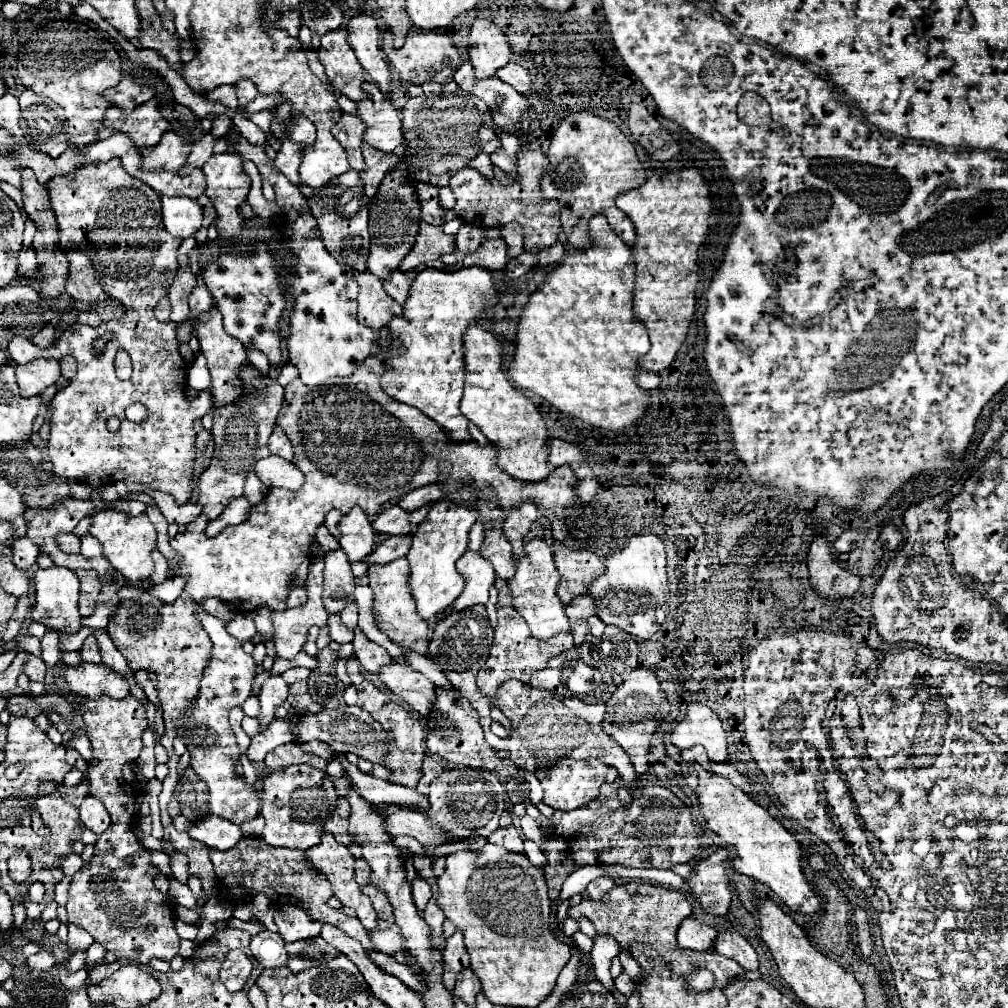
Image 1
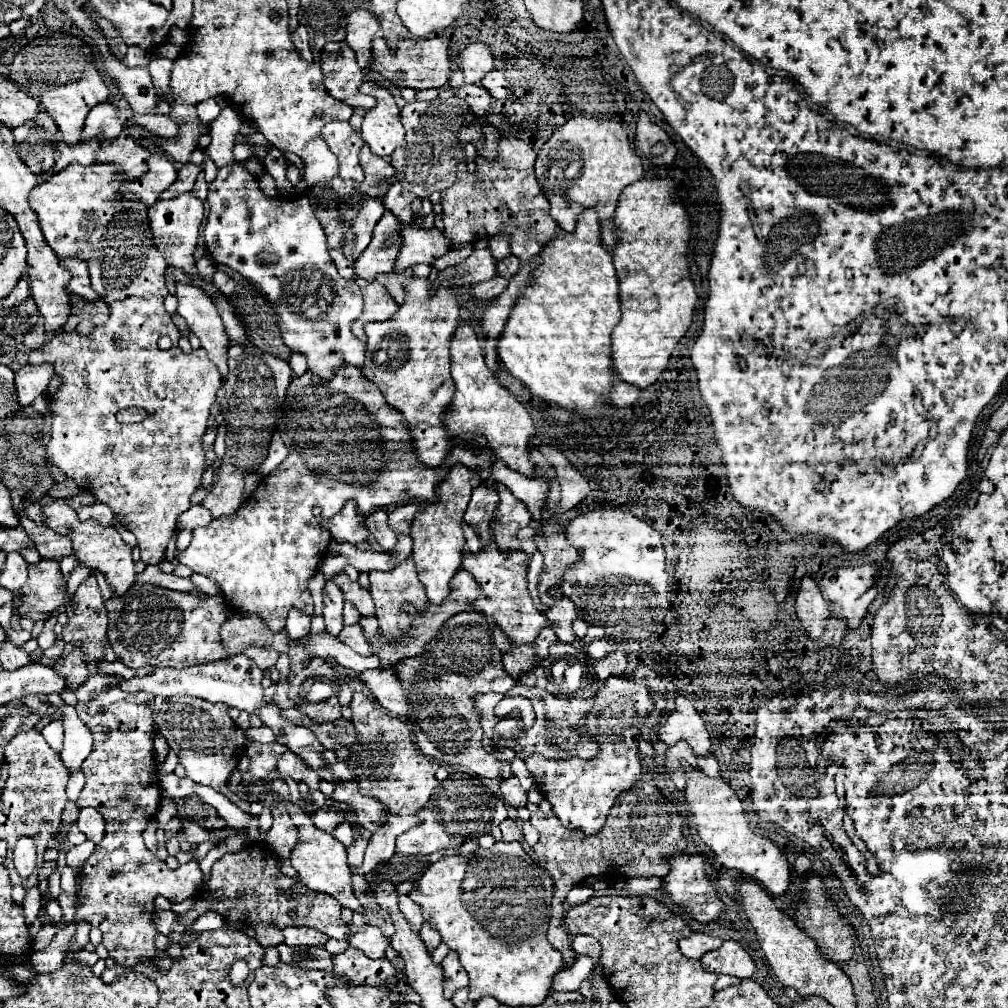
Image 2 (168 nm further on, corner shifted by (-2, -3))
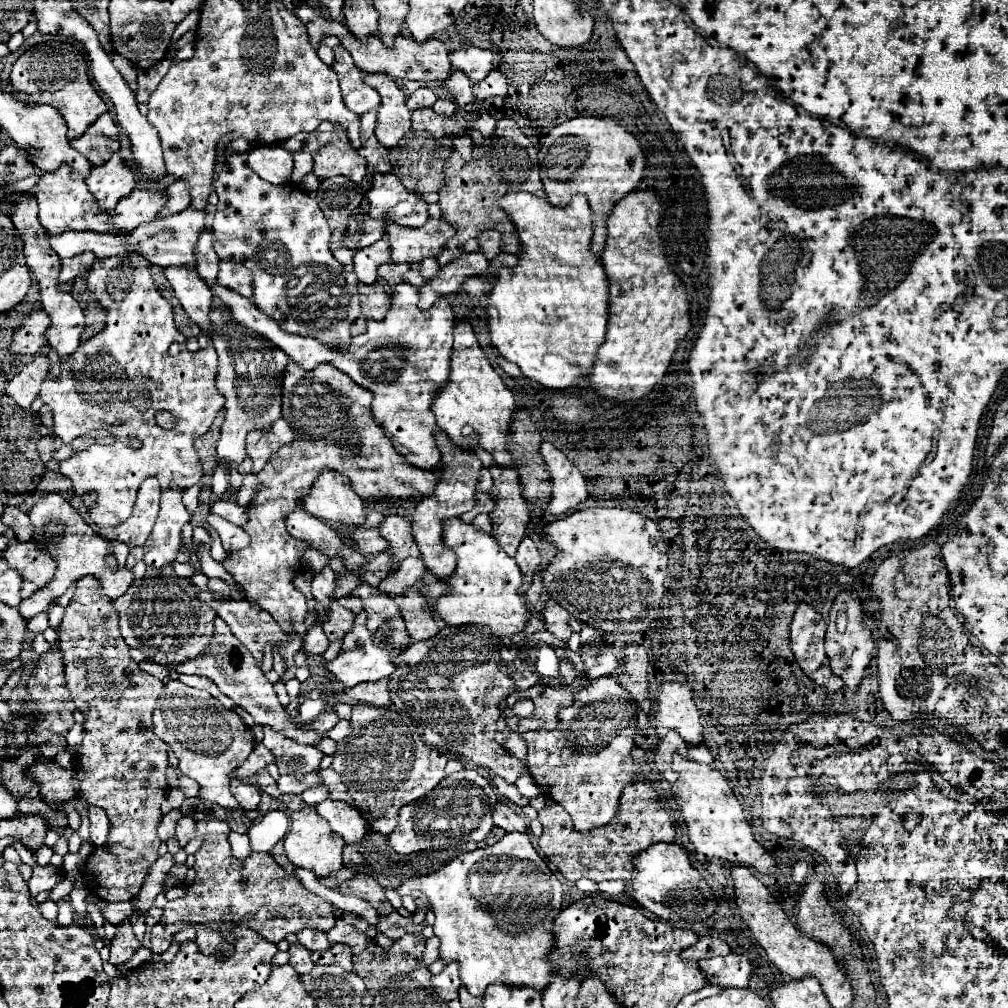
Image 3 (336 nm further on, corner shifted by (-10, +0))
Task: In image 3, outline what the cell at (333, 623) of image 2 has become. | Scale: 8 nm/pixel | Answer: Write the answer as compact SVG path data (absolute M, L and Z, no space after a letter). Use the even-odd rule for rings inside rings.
M328 565L312 577L312 595L324 607L330 603L330 593L334 591L334 587L336 587L336 575Z

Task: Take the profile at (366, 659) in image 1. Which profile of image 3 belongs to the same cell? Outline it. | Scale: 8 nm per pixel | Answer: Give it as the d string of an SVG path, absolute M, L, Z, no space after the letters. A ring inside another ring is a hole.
M334 599L334 605L330 605L330 609L326 609L326 621L322 625L326 637L330 641L342 639L352 627L354 627L354 613L340 607L338 601Z

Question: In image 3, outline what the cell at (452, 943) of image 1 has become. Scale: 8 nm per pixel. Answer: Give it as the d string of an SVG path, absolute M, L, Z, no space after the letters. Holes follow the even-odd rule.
M450 963L446 965L446 969L438 975L432 977L430 987L444 999L444 1001L452 1001L458 997L458 987L460 987L460 977L458 977L458 963Z

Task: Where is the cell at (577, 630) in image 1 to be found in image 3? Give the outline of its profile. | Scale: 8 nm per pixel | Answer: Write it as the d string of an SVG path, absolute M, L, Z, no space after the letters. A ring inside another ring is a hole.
M548 601L546 607L544 607L544 611L542 611L542 615L544 615L546 629L548 629L554 637L558 637L558 639L562 639L562 641L570 639L570 635L572 635L572 629L568 627L570 613L568 613L564 607L560 607L556 601Z

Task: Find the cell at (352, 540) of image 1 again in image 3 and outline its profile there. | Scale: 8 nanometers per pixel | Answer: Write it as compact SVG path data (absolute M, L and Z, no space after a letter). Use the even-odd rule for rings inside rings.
M324 469L320 477L310 487L310 493L302 497L302 507L326 523L362 525L364 521L364 501L348 485L346 477Z

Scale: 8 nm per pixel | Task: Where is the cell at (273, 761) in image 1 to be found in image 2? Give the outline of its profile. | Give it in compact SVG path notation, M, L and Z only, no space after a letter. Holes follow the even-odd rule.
M254 742L246 748L246 754L252 758L250 772L256 780L266 780L270 774L276 774L276 762L288 748L282 744L260 744Z

